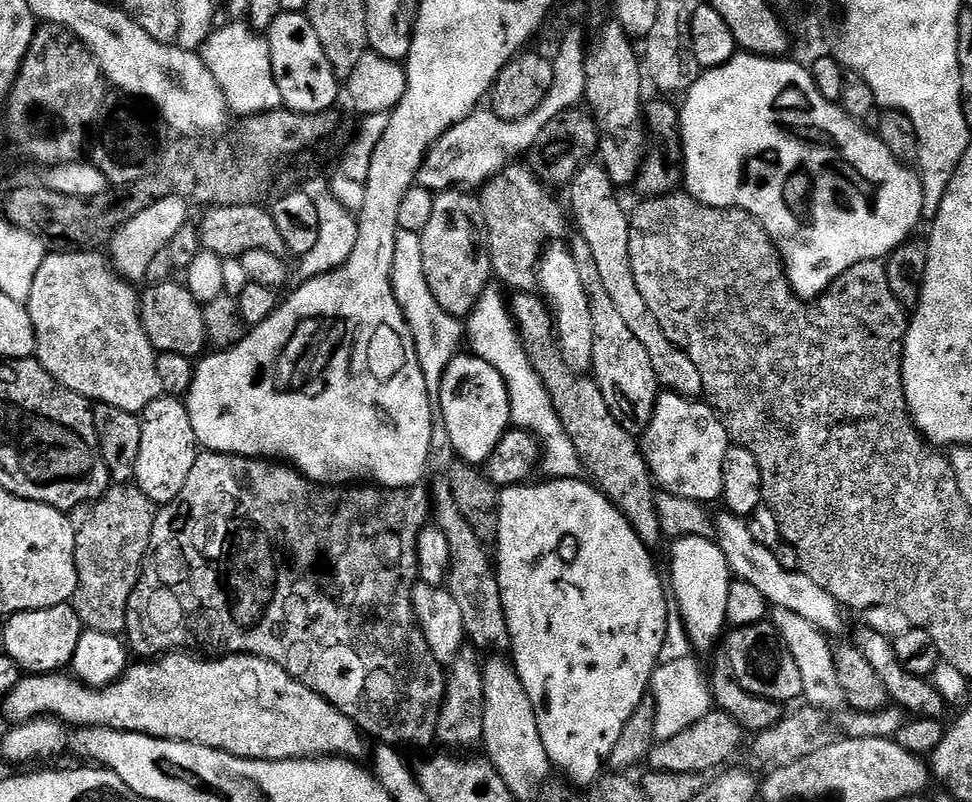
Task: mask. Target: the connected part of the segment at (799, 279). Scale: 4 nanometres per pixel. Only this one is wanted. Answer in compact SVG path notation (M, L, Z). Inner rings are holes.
M737 54L722 66L701 71L700 77L688 89L683 100L684 108L679 109L680 138L684 150L682 184L687 195L710 205L711 208L741 208L743 212L750 213L776 244L780 259L784 261L784 271L788 273L788 281L792 284L793 293L800 299L811 302L817 296L823 296L832 287L832 283L840 279L843 272L850 270L850 266L858 266L858 262L883 261L888 258L913 235L911 232L915 230L916 223L921 223L924 214L924 191L920 185L919 175L909 165L894 158L894 154L886 150L886 146L875 131L863 128L861 124L851 120L839 103L832 103L824 98L815 85L811 71L805 66L803 68L802 65L795 64L792 58Z

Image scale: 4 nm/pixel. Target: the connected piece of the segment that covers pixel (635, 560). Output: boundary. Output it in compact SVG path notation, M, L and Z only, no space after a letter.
M577 478L575 480L552 480L549 488L545 490L544 497L532 504L532 512L524 516L524 521L517 530L517 548L512 548L508 556L504 556L495 565L496 577L500 583L502 594L502 606L508 623L508 638L510 641L511 663L516 673L520 675L522 686L534 706L534 714L538 722L538 734L542 738L542 746L546 746L548 763L553 769L561 768L567 779L573 785L591 786L601 779L606 765L609 763L609 756L614 750L614 744L622 735L622 726L630 722L630 714L638 710L650 692L652 675L656 672L662 657L665 655L664 643L668 640L668 600L666 595L666 584L660 581L660 572L644 545L644 540L639 536L637 529L628 517L614 507L611 500L593 486L587 479Z

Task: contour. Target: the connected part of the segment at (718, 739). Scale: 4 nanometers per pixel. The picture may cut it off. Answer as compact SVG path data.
M713 710L706 714L694 726L682 730L669 740L656 742L649 753L646 764L654 772L673 772L674 774L709 774L723 769L724 764L740 748L746 738L746 732L738 722L721 710Z

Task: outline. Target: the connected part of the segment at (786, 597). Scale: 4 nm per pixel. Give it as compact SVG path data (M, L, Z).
M731 514L723 515L715 517L714 539L719 544L722 554L726 554L726 562L735 579L750 582L750 586L758 586L769 605L793 611L824 634L843 630L845 613L836 599L826 594L826 590L822 590L818 582L814 582L803 572L791 572L778 566L773 549L762 546L762 542L758 542L758 538L750 534L747 519Z

